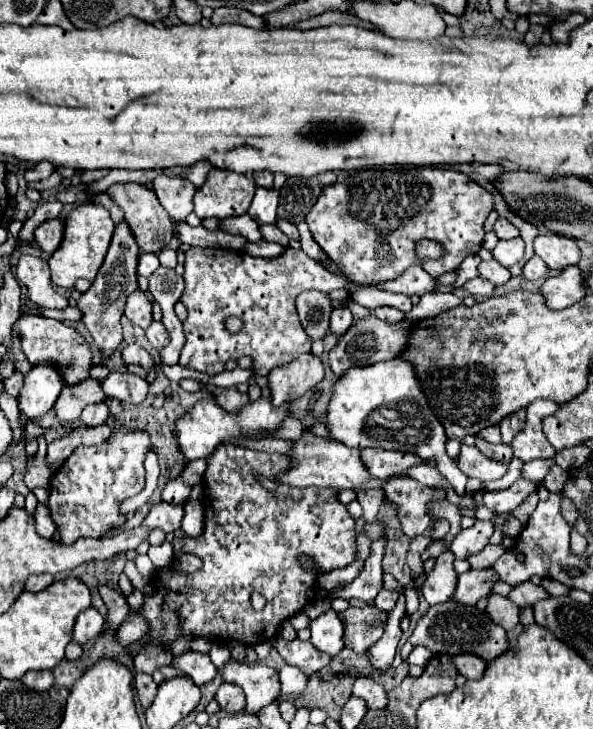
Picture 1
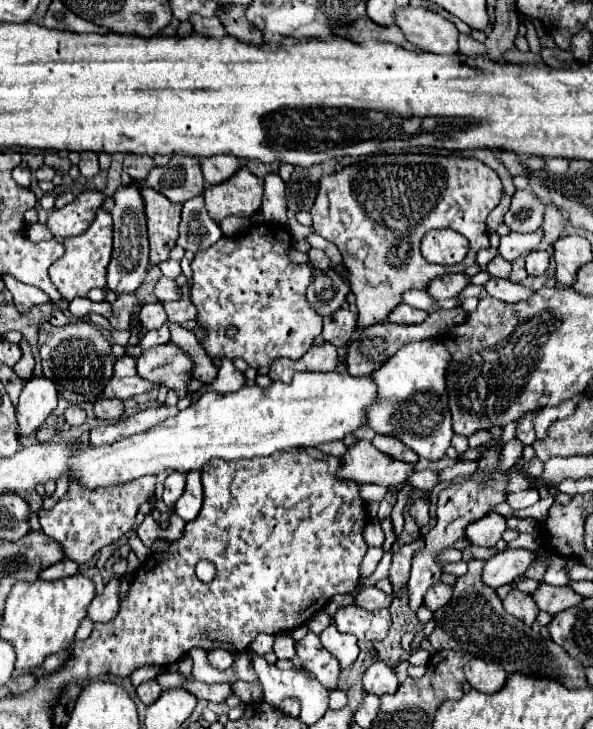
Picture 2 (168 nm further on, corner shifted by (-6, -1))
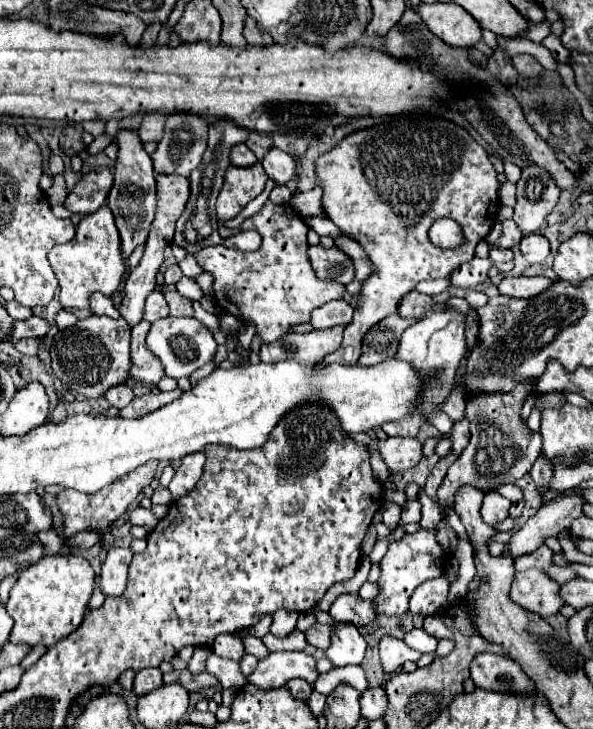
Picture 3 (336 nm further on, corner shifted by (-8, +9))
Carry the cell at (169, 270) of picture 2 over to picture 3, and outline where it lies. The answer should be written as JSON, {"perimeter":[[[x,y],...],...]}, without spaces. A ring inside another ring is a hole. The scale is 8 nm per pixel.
{"perimeter":[[[187,255],[183,261],[179,261],[179,267],[181,267],[181,271],[183,271],[185,277],[197,277],[201,273],[201,267],[197,265],[197,261],[195,261],[193,255]]]}

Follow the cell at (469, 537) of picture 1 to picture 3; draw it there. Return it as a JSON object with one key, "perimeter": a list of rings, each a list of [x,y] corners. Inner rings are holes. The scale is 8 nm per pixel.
{"perimeter":[[[497,491],[487,493],[483,499],[483,505],[481,505],[481,517],[487,525],[493,527],[495,523],[501,523],[509,517],[509,507],[511,507],[511,501],[505,499],[503,495],[499,495]]]}

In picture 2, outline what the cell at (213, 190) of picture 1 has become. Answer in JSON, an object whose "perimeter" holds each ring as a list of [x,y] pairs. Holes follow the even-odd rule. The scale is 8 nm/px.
{"perimeter":[[[241,167],[231,179],[205,189],[205,205],[215,223],[229,215],[251,217],[261,207],[263,179],[255,177],[247,167]]]}

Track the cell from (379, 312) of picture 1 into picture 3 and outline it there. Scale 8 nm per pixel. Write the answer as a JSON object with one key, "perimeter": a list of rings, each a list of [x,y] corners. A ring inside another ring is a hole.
{"perimeter":[[[417,291],[407,293],[399,303],[401,317],[425,317],[429,311],[433,311],[433,299]]]}

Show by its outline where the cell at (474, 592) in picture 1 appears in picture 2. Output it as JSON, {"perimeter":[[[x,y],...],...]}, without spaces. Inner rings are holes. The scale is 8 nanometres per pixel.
{"perimeter":[[[507,549],[505,553],[493,555],[485,561],[483,569],[483,581],[497,589],[505,583],[515,581],[529,565],[533,563],[533,551],[531,549]]]}

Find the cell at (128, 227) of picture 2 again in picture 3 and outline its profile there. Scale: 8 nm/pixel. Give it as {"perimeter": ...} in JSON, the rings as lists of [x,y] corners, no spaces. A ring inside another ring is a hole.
{"perimeter":[[[119,131],[117,143],[119,143],[119,157],[113,169],[115,183],[107,197],[107,205],[115,215],[115,225],[121,235],[121,255],[123,259],[129,259],[135,247],[143,245],[149,235],[149,225],[155,215],[155,173],[153,173],[151,157],[145,153],[137,133]]]}

